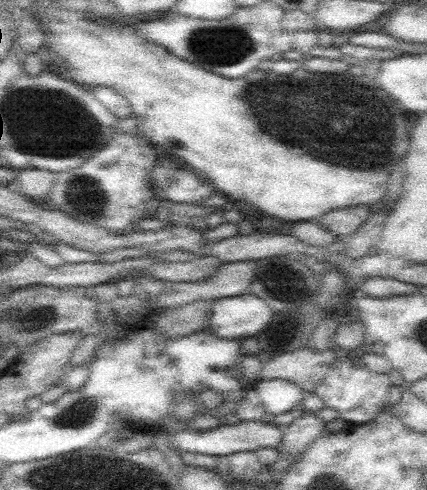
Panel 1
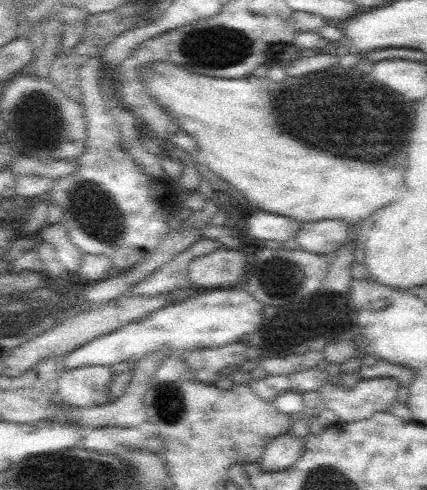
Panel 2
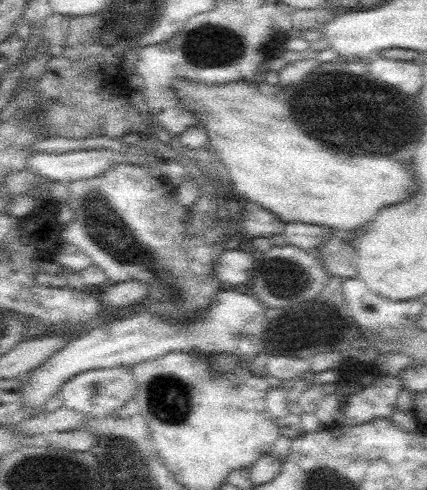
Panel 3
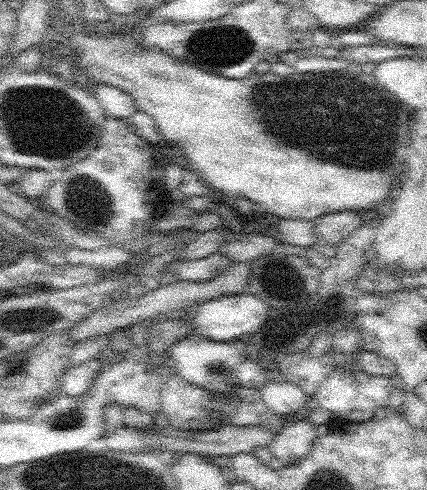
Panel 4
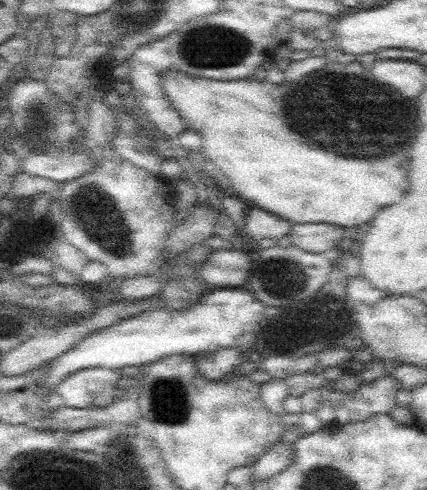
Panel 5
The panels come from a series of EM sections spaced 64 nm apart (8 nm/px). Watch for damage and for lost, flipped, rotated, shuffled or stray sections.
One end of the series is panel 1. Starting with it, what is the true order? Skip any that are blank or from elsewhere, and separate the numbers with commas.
1, 4, 2, 5, 3

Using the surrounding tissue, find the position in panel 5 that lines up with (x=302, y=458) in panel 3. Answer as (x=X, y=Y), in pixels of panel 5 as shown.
(x=302, y=458)

